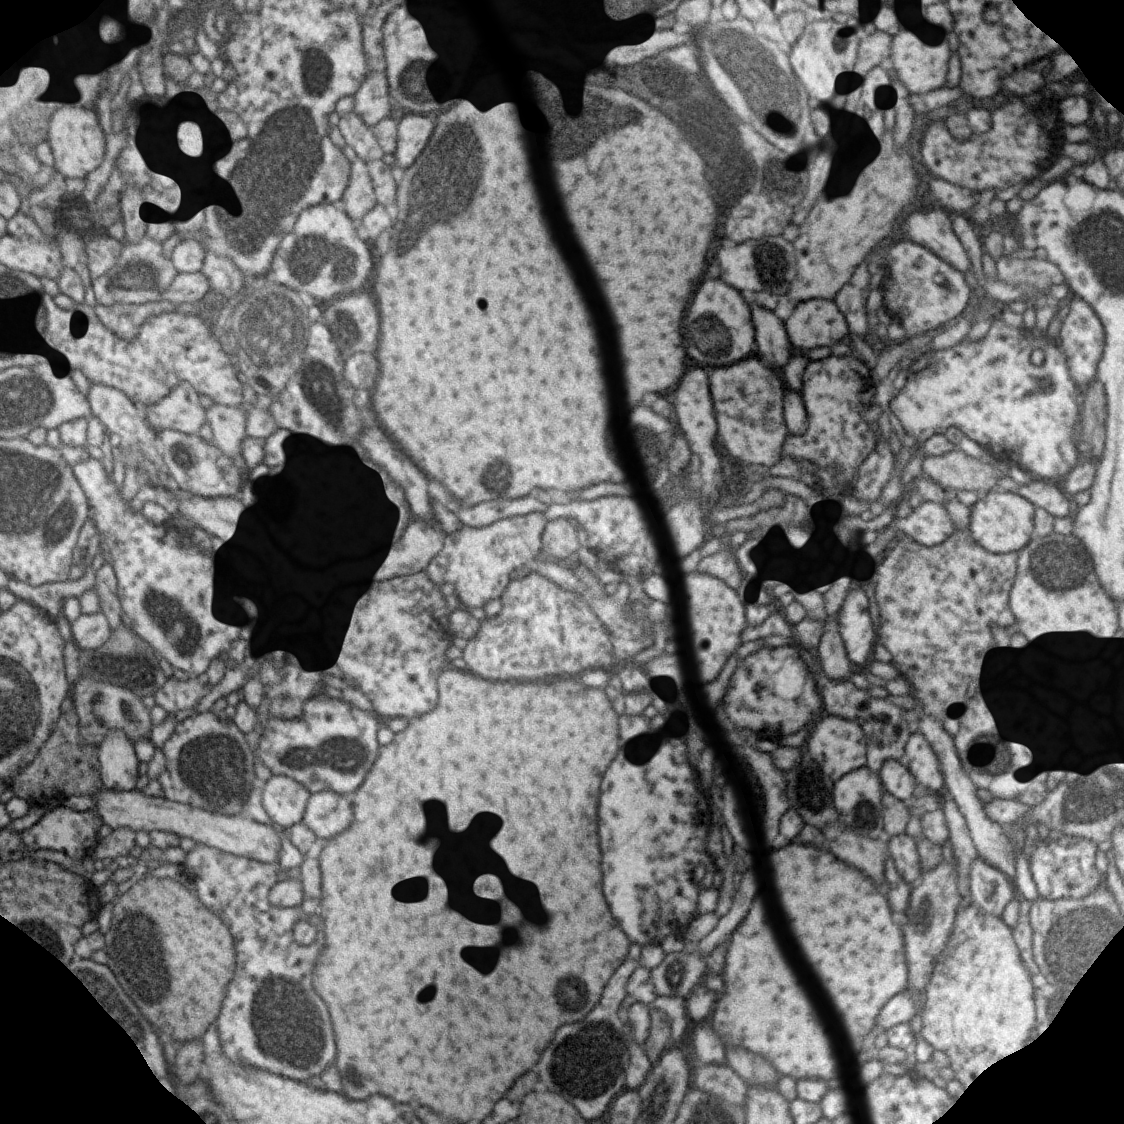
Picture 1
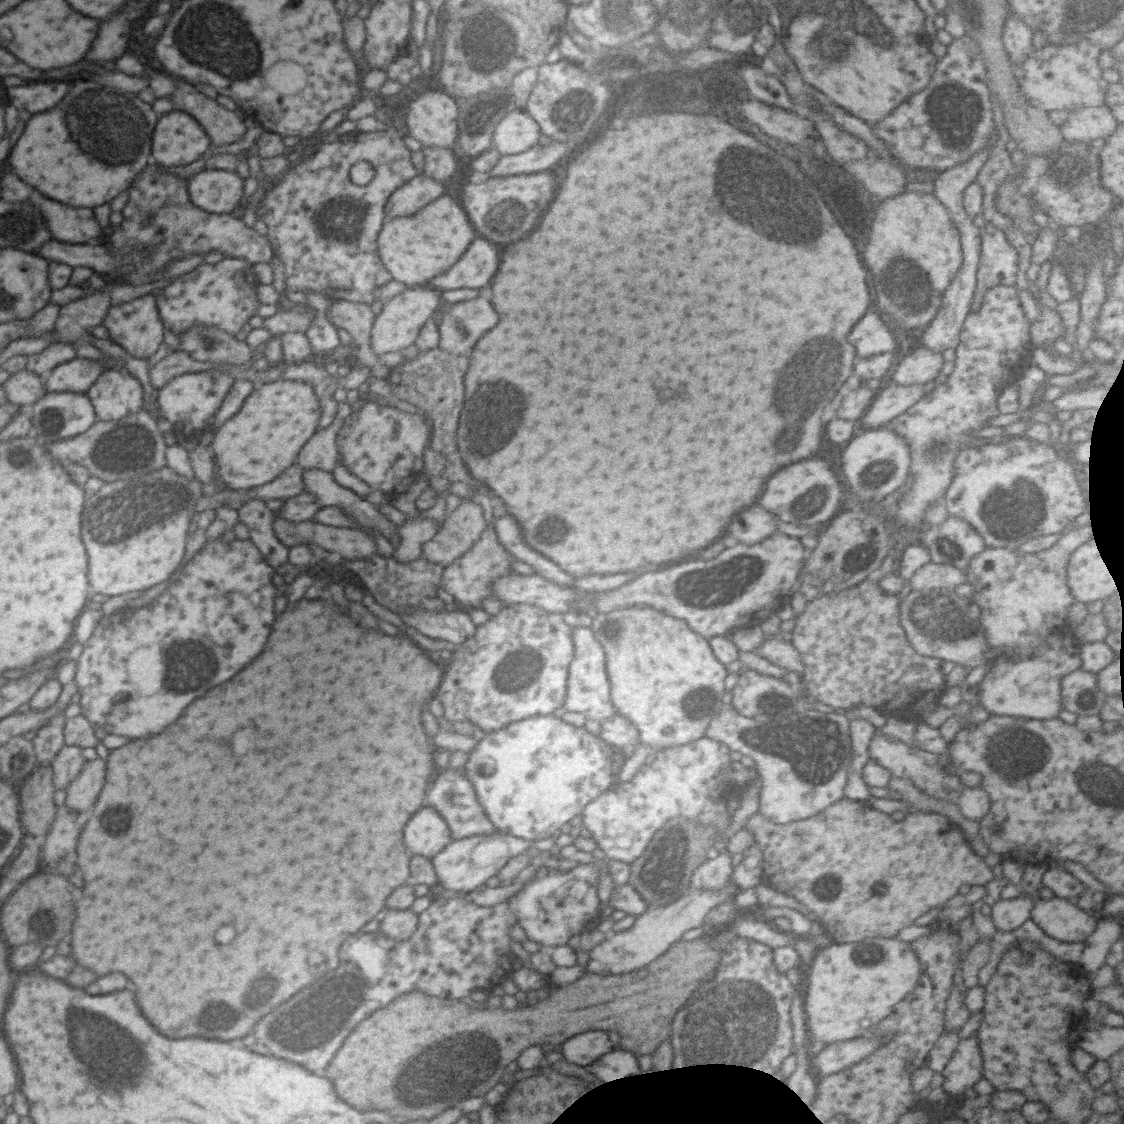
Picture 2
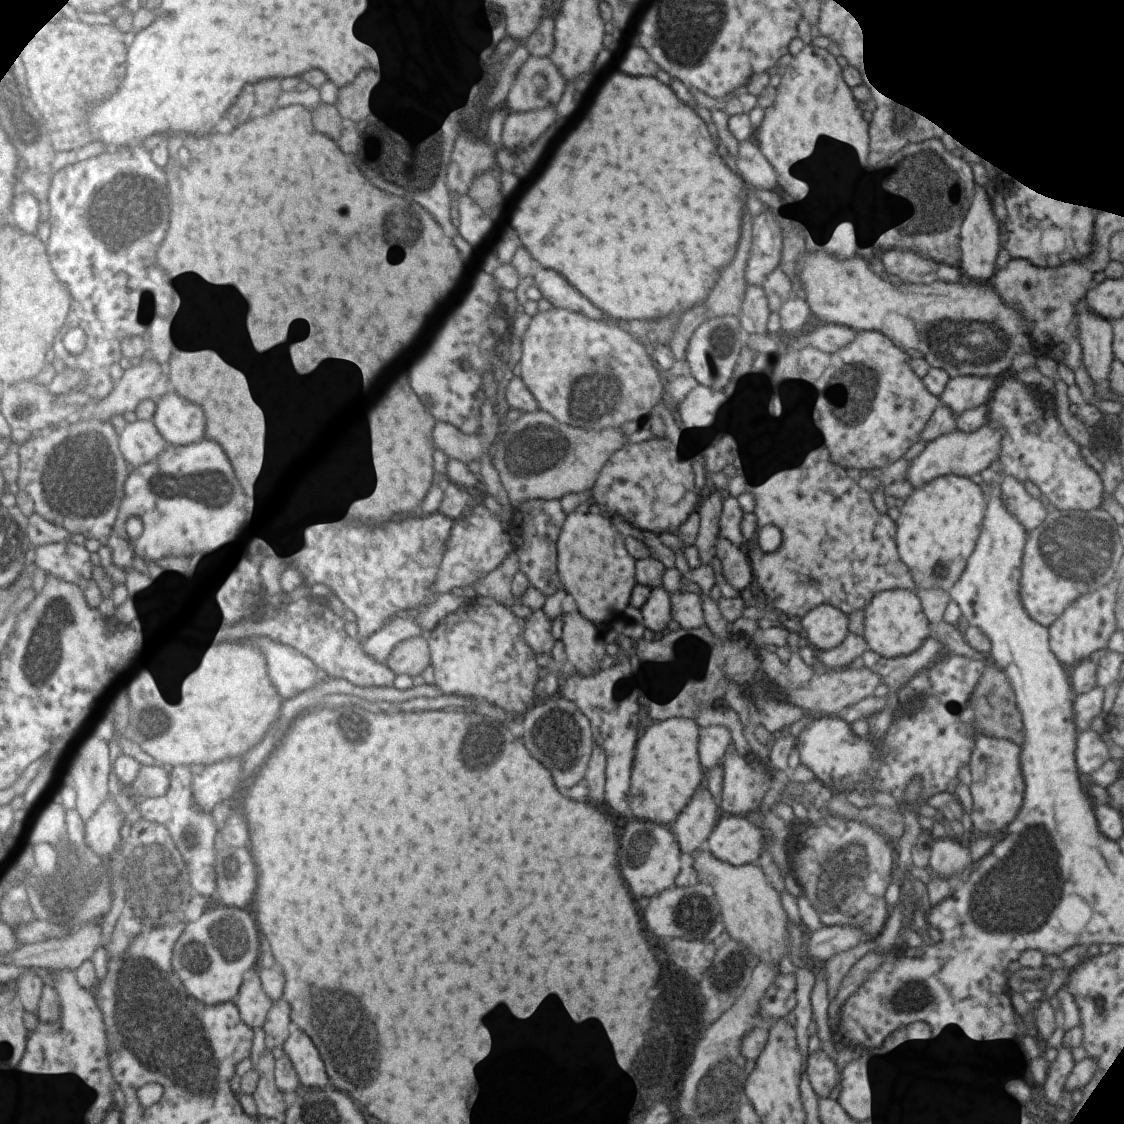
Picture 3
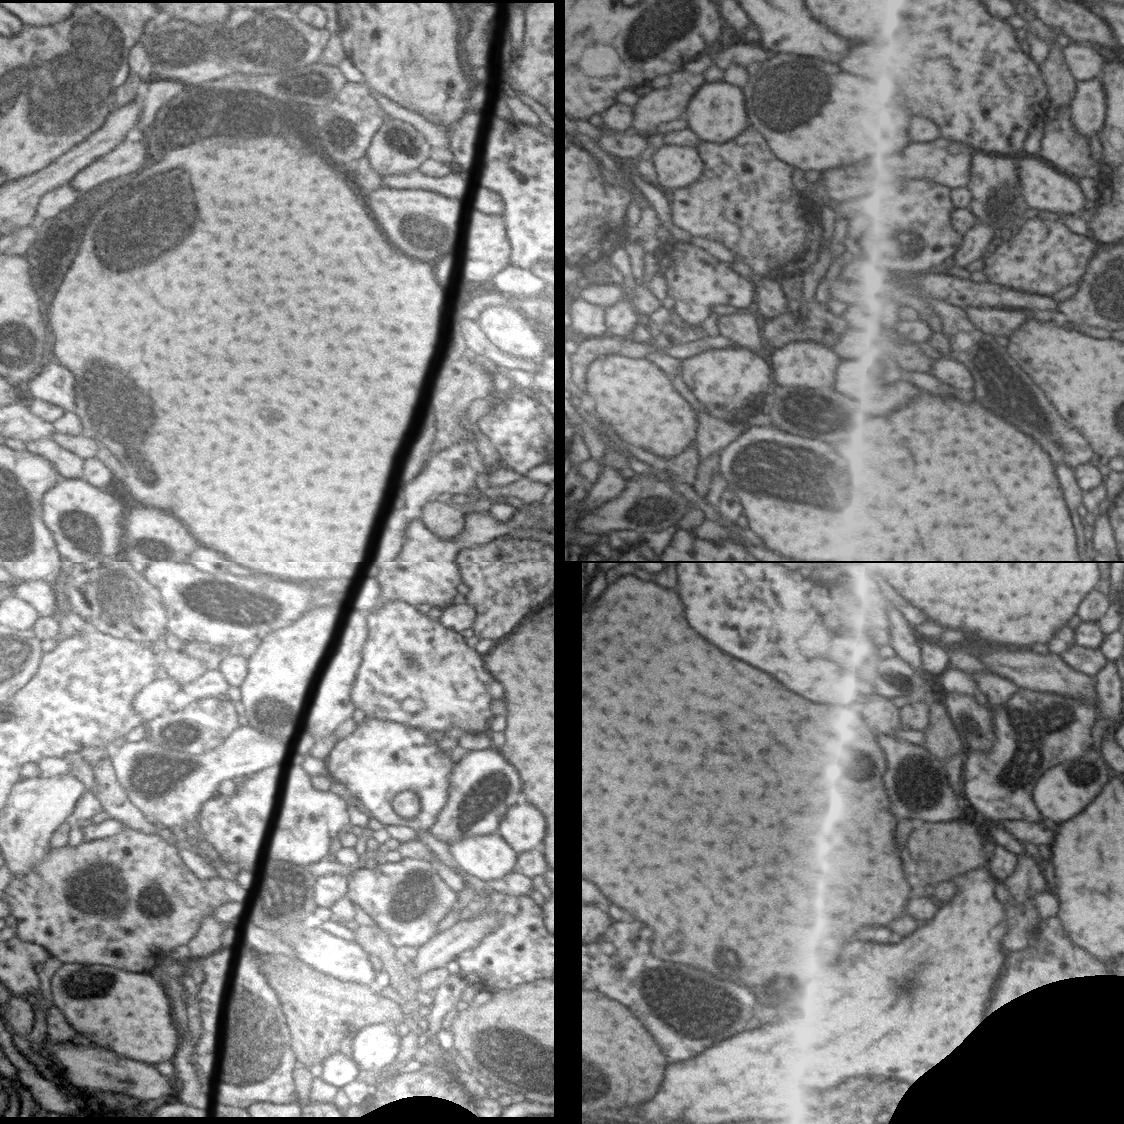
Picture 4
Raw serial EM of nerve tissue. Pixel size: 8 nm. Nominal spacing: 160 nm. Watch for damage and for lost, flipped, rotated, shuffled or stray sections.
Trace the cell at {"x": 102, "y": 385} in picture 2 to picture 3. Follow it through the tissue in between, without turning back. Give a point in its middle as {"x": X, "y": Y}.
{"x": 704, "y": 413}

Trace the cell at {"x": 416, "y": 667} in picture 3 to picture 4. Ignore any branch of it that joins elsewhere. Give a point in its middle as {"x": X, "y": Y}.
{"x": 442, "y": 519}

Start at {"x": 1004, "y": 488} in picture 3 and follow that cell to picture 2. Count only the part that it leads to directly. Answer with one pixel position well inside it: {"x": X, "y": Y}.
{"x": 37, "y": 98}

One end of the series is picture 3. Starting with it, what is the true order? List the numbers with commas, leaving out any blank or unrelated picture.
3, 1, 4, 2

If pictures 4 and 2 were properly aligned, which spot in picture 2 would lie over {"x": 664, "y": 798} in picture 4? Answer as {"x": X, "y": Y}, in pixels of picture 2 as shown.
{"x": 311, "y": 814}

